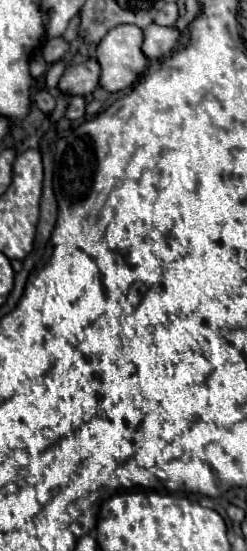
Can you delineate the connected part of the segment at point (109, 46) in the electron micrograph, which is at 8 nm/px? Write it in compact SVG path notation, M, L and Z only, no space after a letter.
M120 24L112 28L98 44L98 62L102 68L100 86L108 92L130 88L144 74L148 58L142 52L142 28Z

